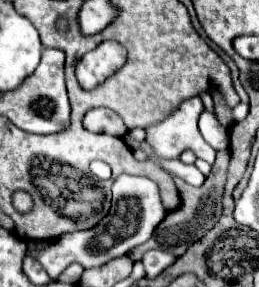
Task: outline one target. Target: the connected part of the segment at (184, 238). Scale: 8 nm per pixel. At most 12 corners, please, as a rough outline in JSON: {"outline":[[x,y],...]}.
{"outline":[[218,152],[208,186],[176,176],[180,208],[156,230],[180,258],[218,222],[228,152]]}

